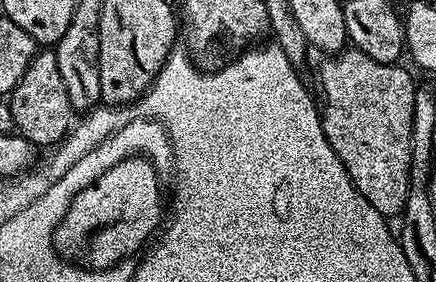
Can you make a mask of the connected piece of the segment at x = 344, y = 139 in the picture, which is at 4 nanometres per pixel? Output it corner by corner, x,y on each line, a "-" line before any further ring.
344,48
338,54
322,59
319,66
319,86
323,89
321,117
323,131
345,172
353,180
357,192
384,216
402,215
410,184
411,130
414,127
414,94
417,81
403,64
377,64
365,52

